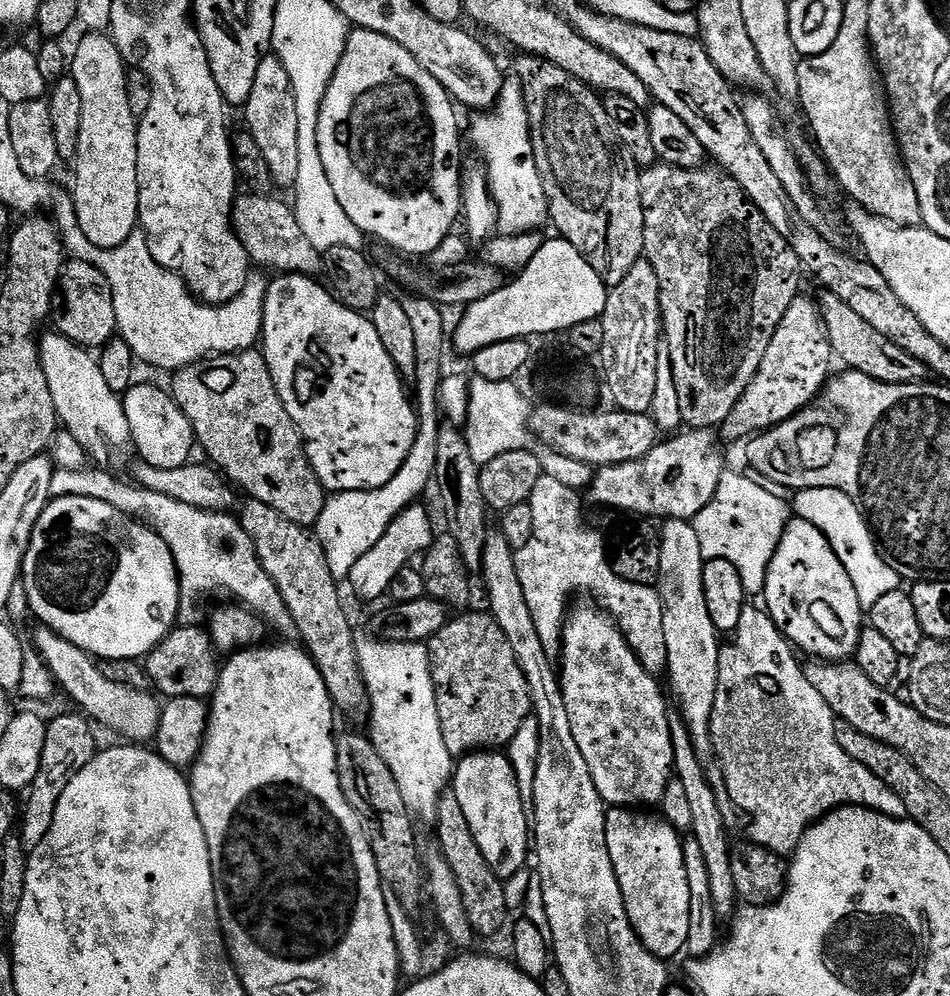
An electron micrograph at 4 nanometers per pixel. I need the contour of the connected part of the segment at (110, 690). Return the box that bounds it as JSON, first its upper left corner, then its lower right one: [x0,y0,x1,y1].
[34,626,162,746]

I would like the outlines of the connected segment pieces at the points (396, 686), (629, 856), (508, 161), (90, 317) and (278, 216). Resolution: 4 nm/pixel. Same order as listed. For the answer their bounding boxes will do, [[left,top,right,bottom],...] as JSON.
[[356,638,454,821],[606,807,690,962],[472,78,550,236],[58,258,117,349],[232,194,322,277]]

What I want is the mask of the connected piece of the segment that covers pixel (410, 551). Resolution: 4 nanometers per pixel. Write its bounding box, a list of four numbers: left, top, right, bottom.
[346,502,434,600]

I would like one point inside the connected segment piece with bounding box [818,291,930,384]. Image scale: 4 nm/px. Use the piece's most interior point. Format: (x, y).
(862, 349)

